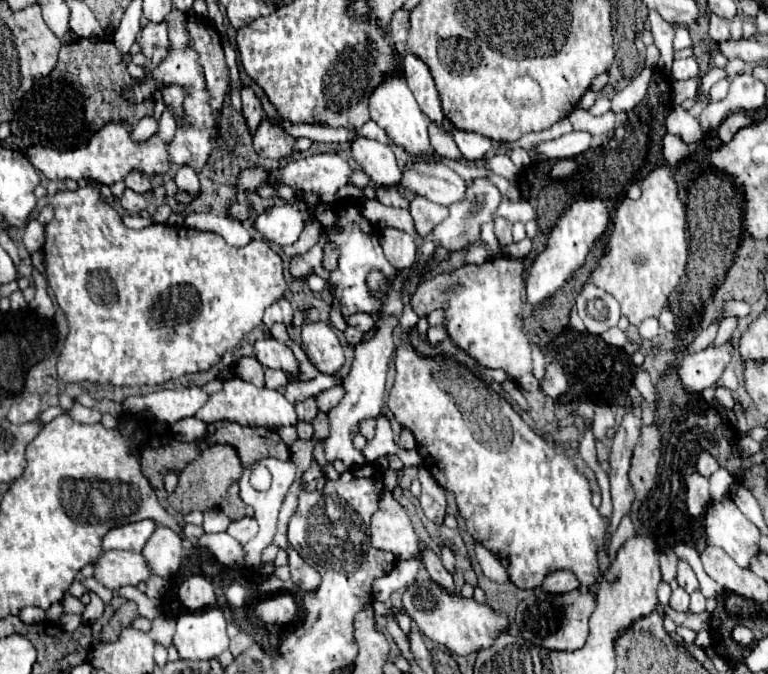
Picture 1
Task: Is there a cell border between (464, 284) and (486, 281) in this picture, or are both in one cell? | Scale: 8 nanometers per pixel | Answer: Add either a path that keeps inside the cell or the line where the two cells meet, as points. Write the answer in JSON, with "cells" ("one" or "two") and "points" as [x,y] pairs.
{"cells":"one","points":[[480,290]]}

